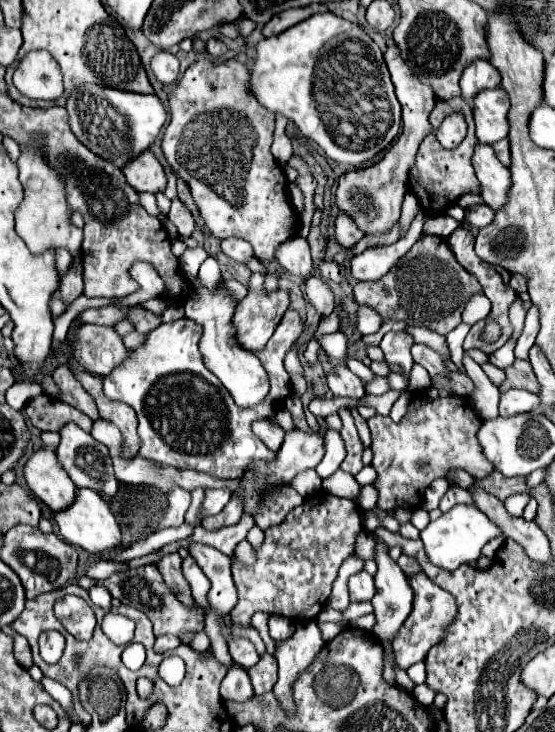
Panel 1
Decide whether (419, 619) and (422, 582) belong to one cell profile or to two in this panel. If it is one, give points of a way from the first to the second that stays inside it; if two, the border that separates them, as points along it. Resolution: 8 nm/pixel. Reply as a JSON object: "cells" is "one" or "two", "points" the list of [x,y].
{"cells":"one","points":[[420,601]]}

